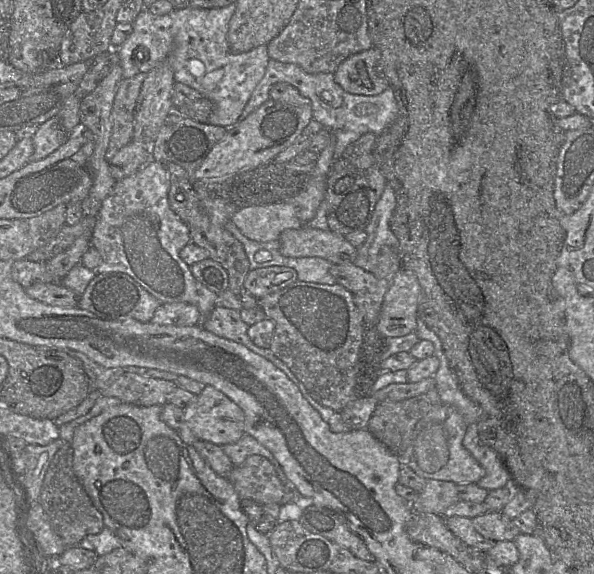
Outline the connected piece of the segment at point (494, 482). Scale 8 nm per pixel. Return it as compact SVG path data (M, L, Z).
M478 423L467 426L463 438L463 446L484 469L484 475L476 483L487 491L498 489L510 484L509 471L496 450L480 441Z

